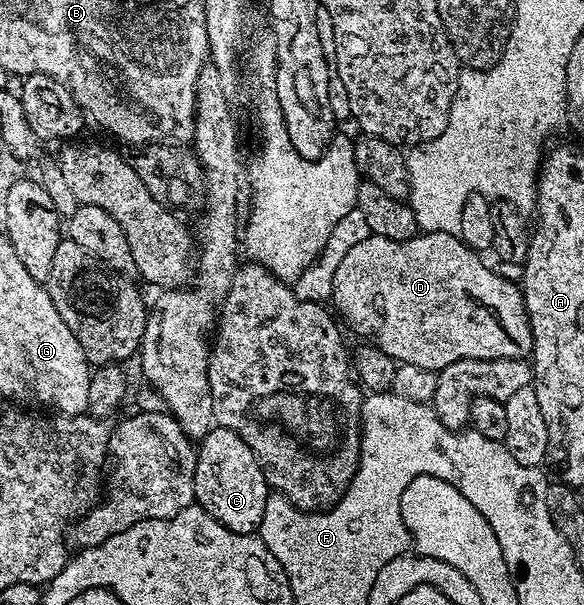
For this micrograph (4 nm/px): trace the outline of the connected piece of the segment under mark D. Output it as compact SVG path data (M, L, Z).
M423 232L410 236L407 240L390 240L380 236L368 236L363 242L353 245L347 254L341 259L336 272L332 276L332 290L330 303L335 303L334 311L341 317L342 323L352 328L357 335L363 336L364 341L370 342L376 348L380 348L385 354L389 354L400 364L412 364L421 366L425 370L438 374L445 366L449 366L458 360L492 360L493 358L517 358L522 360L530 357L533 346L533 336L527 318L527 311L523 302L523 289L518 283L506 280L498 276L489 265L483 264L484 258L478 251L468 248L458 235L449 232Z

